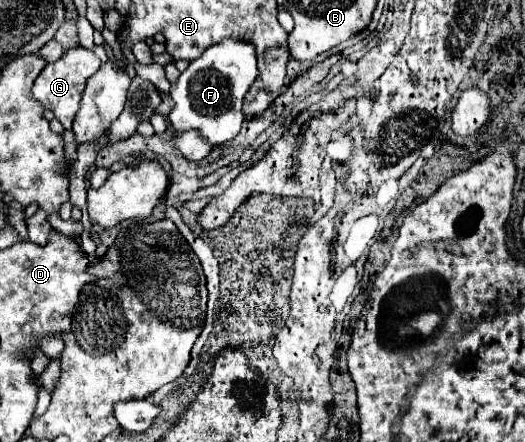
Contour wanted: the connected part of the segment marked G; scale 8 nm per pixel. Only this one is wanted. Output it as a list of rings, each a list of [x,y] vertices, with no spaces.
[[[82,46],[70,48],[64,52],[64,56],[60,60],[56,60],[54,64],[48,64],[34,82],[34,88],[32,88],[34,98],[38,102],[42,102],[50,112],[54,112],[56,120],[66,130],[72,128],[72,122],[76,118],[76,112],[80,108],[80,100],[82,100],[82,94],[86,88],[86,80],[92,72],[96,72],[96,66],[100,66],[100,60],[92,50],[82,48]]]

